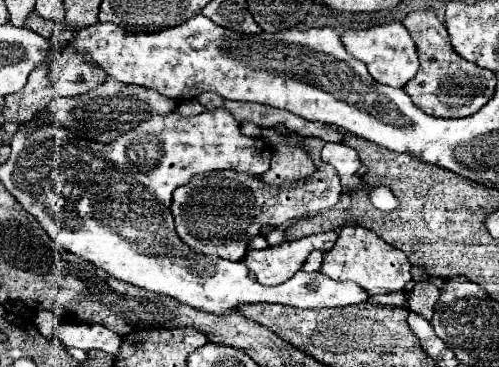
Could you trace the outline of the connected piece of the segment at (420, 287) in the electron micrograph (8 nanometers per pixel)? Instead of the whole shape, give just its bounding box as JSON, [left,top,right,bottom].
[408,266,440,321]

